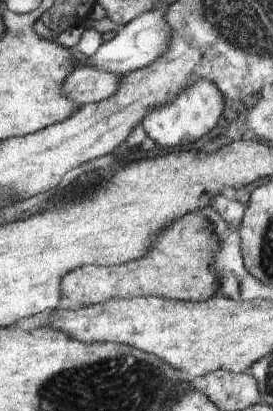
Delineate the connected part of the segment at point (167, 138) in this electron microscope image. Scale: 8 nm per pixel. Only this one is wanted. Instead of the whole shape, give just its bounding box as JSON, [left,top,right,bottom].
[141,79,225,149]

